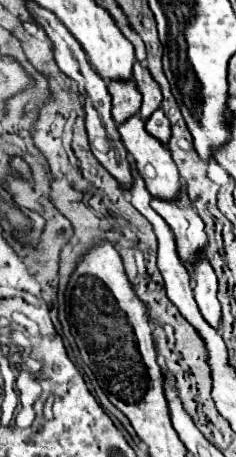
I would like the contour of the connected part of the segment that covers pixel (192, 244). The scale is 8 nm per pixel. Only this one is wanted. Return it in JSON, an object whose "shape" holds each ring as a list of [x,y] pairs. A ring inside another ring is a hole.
{"shape":[[[182,185],[176,199],[172,199],[172,201],[152,197],[152,209],[160,217],[164,217],[164,221],[176,233],[180,259],[186,265],[190,265],[192,253],[196,253],[196,249],[206,249],[208,239],[206,239],[206,233],[204,233],[204,221],[194,211],[194,207],[188,199],[186,185]]]}

